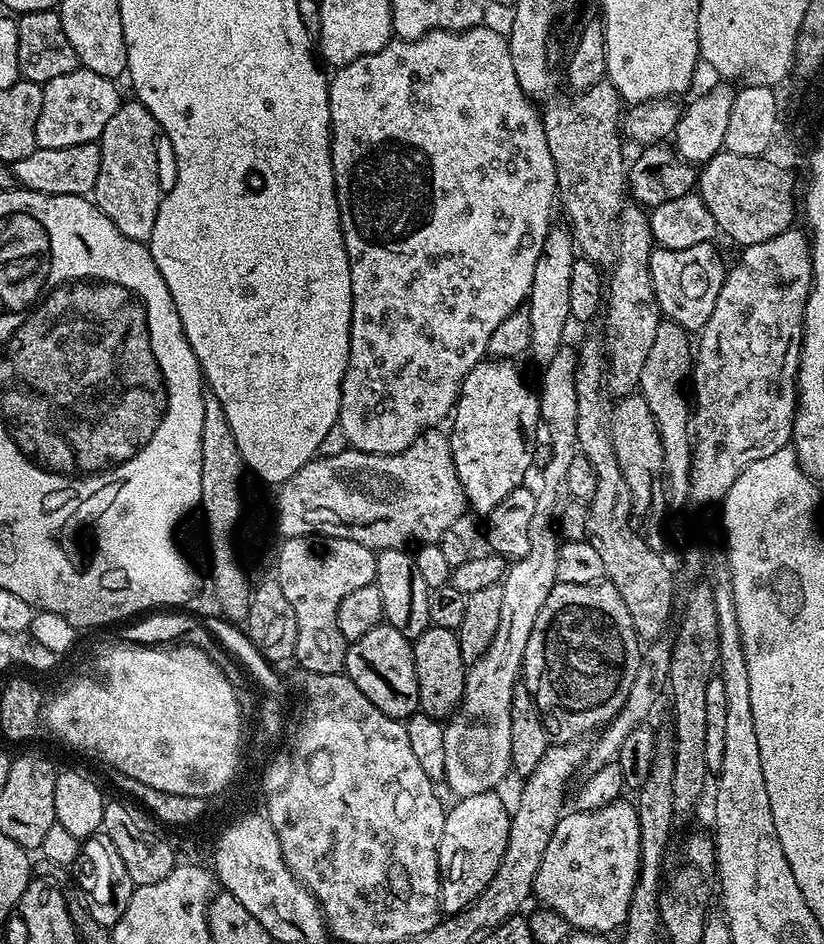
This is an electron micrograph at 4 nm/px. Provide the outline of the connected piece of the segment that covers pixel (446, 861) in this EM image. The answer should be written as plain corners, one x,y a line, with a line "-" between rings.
493,790
482,794
470,794
461,796
455,801
453,808
449,807
444,814
442,826
442,838
438,846
438,862
440,863
440,907
445,913
453,914
460,912
473,903
490,885
502,862
506,852
508,835
510,834
511,820
510,808
504,805
499,791

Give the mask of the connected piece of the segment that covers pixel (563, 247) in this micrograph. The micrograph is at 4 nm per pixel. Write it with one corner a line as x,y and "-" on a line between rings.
567,227
549,228
538,266
534,268
534,282
526,301
526,311
530,318
530,356
537,360
537,365
548,364
565,343
564,327
570,324
569,276
577,258
578,249

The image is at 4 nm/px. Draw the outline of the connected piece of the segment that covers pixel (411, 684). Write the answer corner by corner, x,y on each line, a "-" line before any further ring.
381,622
366,630
360,638
351,641
347,645
344,653
344,672
352,679
354,686
382,710
382,714
393,716
395,720
405,721
409,716
413,716
420,707
418,698
418,678
414,670
414,658
412,657
411,643
394,626
387,622

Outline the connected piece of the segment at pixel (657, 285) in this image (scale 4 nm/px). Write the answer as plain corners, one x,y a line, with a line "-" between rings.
715,243
686,246
686,250
670,250
653,247
648,259
650,282
654,286
656,301
667,319
685,328
689,334
699,333
706,326
710,314
714,314
714,302
718,302
718,290
726,275
726,263
715,248

